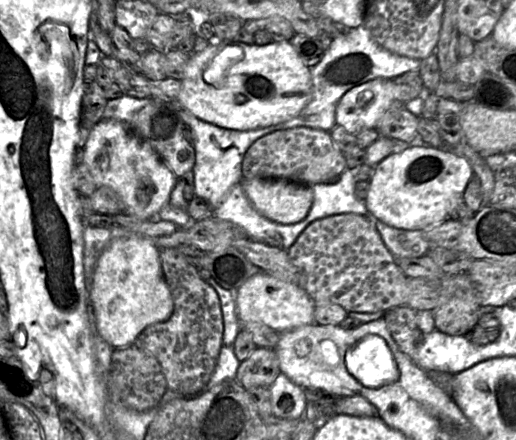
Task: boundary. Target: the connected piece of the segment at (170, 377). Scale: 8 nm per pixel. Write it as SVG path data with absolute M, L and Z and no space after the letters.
M160 248L164 278L170 288L174 309L169 319L149 325L134 342L159 362L169 389L192 394L210 381L223 346L224 322L219 296L199 275L199 269L178 248Z

